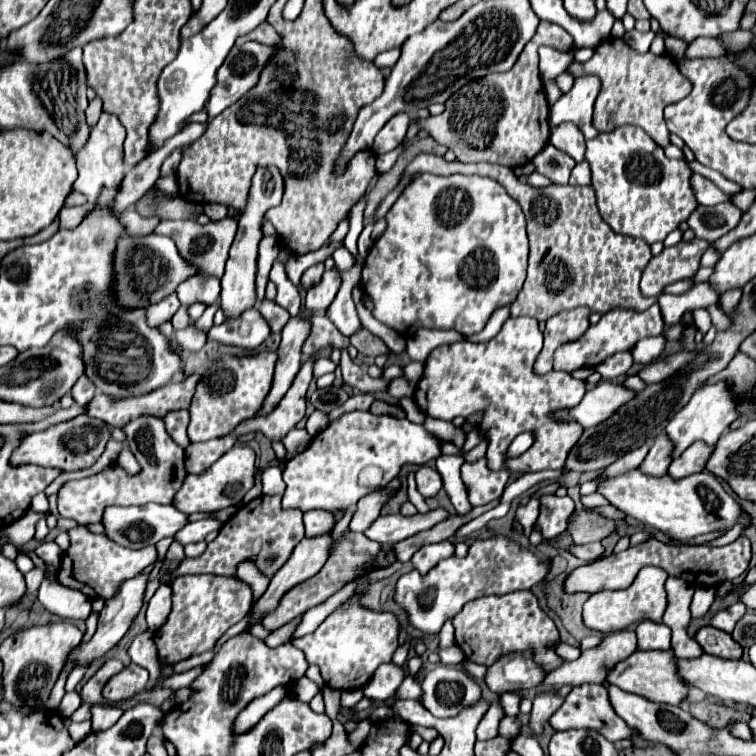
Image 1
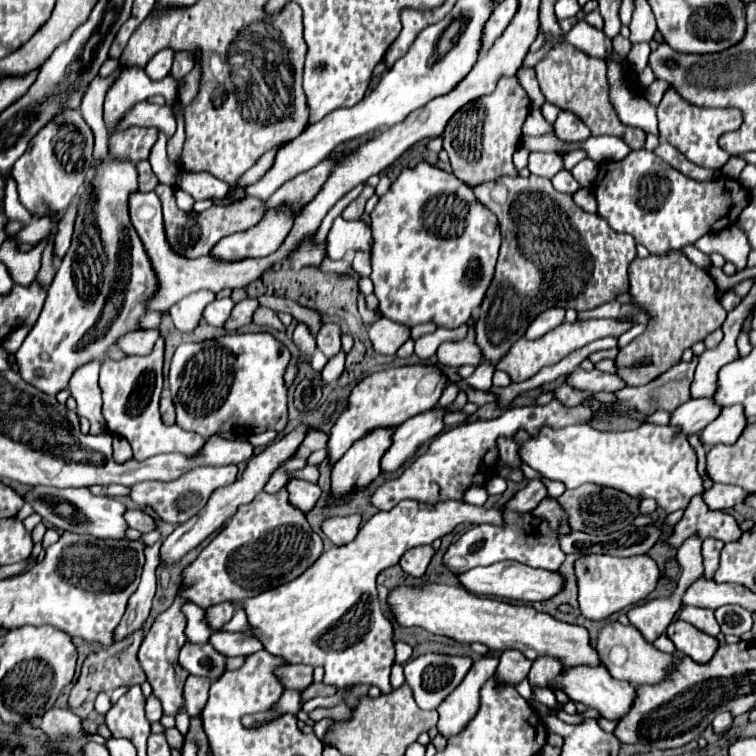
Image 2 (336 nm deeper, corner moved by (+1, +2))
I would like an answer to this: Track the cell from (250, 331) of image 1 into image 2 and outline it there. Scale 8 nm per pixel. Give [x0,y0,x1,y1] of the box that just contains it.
[202,298,234,328]

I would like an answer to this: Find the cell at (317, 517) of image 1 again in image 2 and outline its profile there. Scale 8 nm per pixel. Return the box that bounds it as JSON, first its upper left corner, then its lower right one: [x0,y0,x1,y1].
[286,478,320,512]

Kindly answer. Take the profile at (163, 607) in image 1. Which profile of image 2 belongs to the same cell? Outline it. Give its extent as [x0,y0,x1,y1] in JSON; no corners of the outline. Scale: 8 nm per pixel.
[185,604,212,644]

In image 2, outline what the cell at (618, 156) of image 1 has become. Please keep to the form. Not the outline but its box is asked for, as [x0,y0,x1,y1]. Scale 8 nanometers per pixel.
[594,150,750,254]

